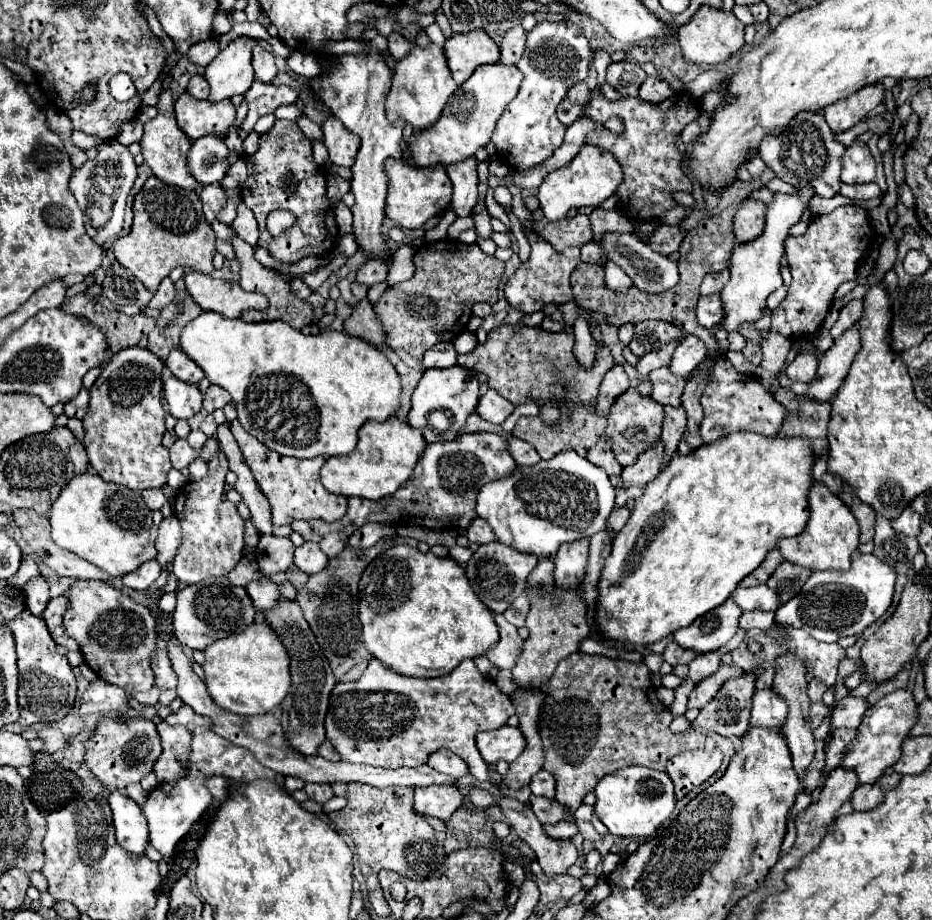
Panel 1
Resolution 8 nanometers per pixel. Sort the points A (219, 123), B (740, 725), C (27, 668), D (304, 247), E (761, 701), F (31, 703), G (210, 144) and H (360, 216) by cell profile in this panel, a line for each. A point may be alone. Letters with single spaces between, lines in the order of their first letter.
A
B
C F
D
E
G
H

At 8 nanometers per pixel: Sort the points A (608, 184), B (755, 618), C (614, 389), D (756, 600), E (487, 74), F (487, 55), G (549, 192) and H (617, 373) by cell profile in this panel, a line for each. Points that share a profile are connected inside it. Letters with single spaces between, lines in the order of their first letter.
A G
B
C H
D
E
F

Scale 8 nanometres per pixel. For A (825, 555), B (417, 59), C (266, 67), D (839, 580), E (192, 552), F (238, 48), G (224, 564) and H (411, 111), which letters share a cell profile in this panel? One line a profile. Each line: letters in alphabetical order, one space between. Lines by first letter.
A
B H
C
D
E G
F

